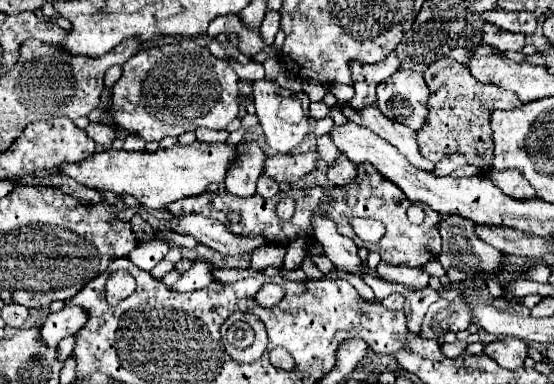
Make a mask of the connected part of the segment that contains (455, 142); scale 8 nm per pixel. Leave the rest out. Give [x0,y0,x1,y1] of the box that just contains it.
[419,58,521,174]

